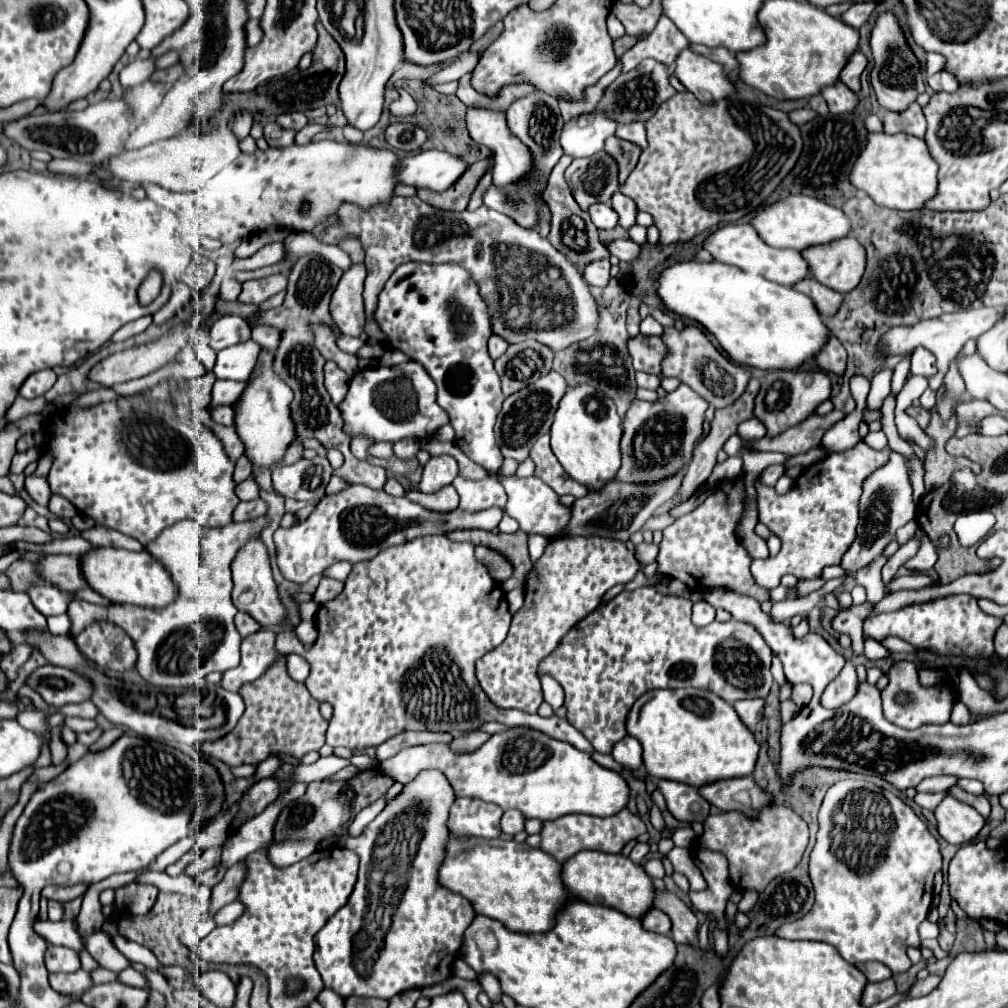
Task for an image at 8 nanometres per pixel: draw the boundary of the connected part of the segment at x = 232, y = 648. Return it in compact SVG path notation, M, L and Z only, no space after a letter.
M258 517L254 521L246 523L230 523L226 527L200 527L198 523L190 519L182 519L180 523L174 523L172 527L166 527L158 539L150 541L144 549L152 553L162 565L168 569L172 581L176 583L176 599L160 609L146 609L146 607L134 607L134 605L92 605L84 601L72 601L68 607L70 617L70 635L76 637L82 633L88 625L94 621L110 621L118 627L122 627L134 641L138 651L138 671L142 679L156 687L192 687L198 681L206 679L208 673L224 673L240 663L240 633L234 627L234 615L238 609L234 607L230 593L232 593L232 577L230 577L230 561L236 557L242 543L246 543L250 537L260 535L262 527L268 523L268 519Z

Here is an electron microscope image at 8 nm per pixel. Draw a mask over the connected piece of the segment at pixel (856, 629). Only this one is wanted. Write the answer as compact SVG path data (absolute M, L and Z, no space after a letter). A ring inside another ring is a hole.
M856 605L848 611L840 611L832 619L832 629L836 633L844 633L852 639L852 655L858 657L864 653L864 637L862 637L862 619L872 609L872 605Z

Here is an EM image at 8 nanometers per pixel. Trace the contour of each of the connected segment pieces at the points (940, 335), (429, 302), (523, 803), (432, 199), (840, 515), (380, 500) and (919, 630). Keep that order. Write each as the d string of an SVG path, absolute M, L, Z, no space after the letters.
M986 307L986 309L972 309L972 311L958 311L958 313L948 313L948 315L940 315L934 319L926 319L926 321L918 321L914 325L898 325L898 327L890 327L878 341L876 347L876 357L878 359L886 359L892 355L906 355L912 353L916 347L926 347L936 355L936 363L938 363L938 373L936 377L930 379L930 389L940 389L944 375L948 373L948 367L952 363L952 359L960 353L960 349L964 347L964 343L968 339L976 339L982 333L986 333L994 321L998 321L998 317L1002 317L1002 309L996 307Z
M408 261L404 265L398 265L378 295L374 321L386 335L386 349L402 351L412 361L420 361L420 365L424 365L438 387L438 405L450 415L450 423L456 431L456 445L460 445L472 461L484 465L486 469L490 469L492 477L496 477L496 471L502 465L502 453L494 441L494 423L496 415L502 409L504 393L500 389L500 377L494 371L492 359L486 349L486 341L492 335L490 317L486 311L486 303L478 293L478 285L470 277L470 273L456 263L434 265Z
M510 727L508 731L494 733L472 753L454 753L448 743L408 747L382 761L380 769L404 785L414 781L420 771L442 771L454 789L454 797L478 797L502 809L518 809L526 817L536 817L526 821L528 835L540 833L542 821L554 821L570 813L606 817L618 813L628 803L628 785L620 773L602 769L588 753L578 751L570 743L550 739L542 731L526 727Z
M490 155L486 159L478 161L478 163L468 165L468 169L462 173L462 177L458 177L456 183L452 187L448 187L446 191L436 193L436 191L430 191L430 189L416 189L416 193L422 201L426 201L428 205L434 205L438 209L464 211L478 179L484 175L484 171L493 167L493 165L494 157Z
M860 441L858 445L854 445L848 451L842 453L832 453L822 461L812 463L810 467L804 467L800 477L796 479L796 483L792 485L792 489L784 495L778 495L774 491L774 487L768 487L764 483L760 483L760 477L754 481L756 485L756 505L758 505L758 521L764 523L770 531L774 531L780 539L782 539L782 549L776 557L768 557L768 559L760 559L760 561L752 561L752 575L756 579L758 585L774 589L780 585L780 579L784 575L796 575L798 579L816 579L820 577L822 569L828 565L838 565L842 561L842 555L848 551L848 547L852 545L852 541L856 539L856 527L860 521L860 513L858 513L858 501L862 495L862 483L882 465L888 463L892 449L872 449L870 445L866 445L864 441Z
M350 485L334 495L326 495L308 515L308 519L290 529L276 529L276 565L292 583L306 583L312 575L322 573L326 567L338 561L358 563L376 557L390 545L410 541L422 535L444 535L454 529L484 529L494 531L502 519L500 509L486 509L482 513L462 513L460 509L450 513L428 511L406 497L392 497L384 491L376 491L364 485Z
M950 595L930 603L910 605L906 609L884 613L868 619L864 623L864 637L874 641L884 641L886 637L900 637L918 649L932 651L936 655L962 655L968 659L990 657L994 653L994 633L1002 619L986 615L974 597L970 595Z

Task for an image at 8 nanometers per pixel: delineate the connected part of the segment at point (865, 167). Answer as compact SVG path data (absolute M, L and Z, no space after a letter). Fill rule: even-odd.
M868 133L868 143L850 171L850 183L868 193L874 203L888 209L922 209L924 201L936 193L936 161L930 157L926 141L908 133Z

